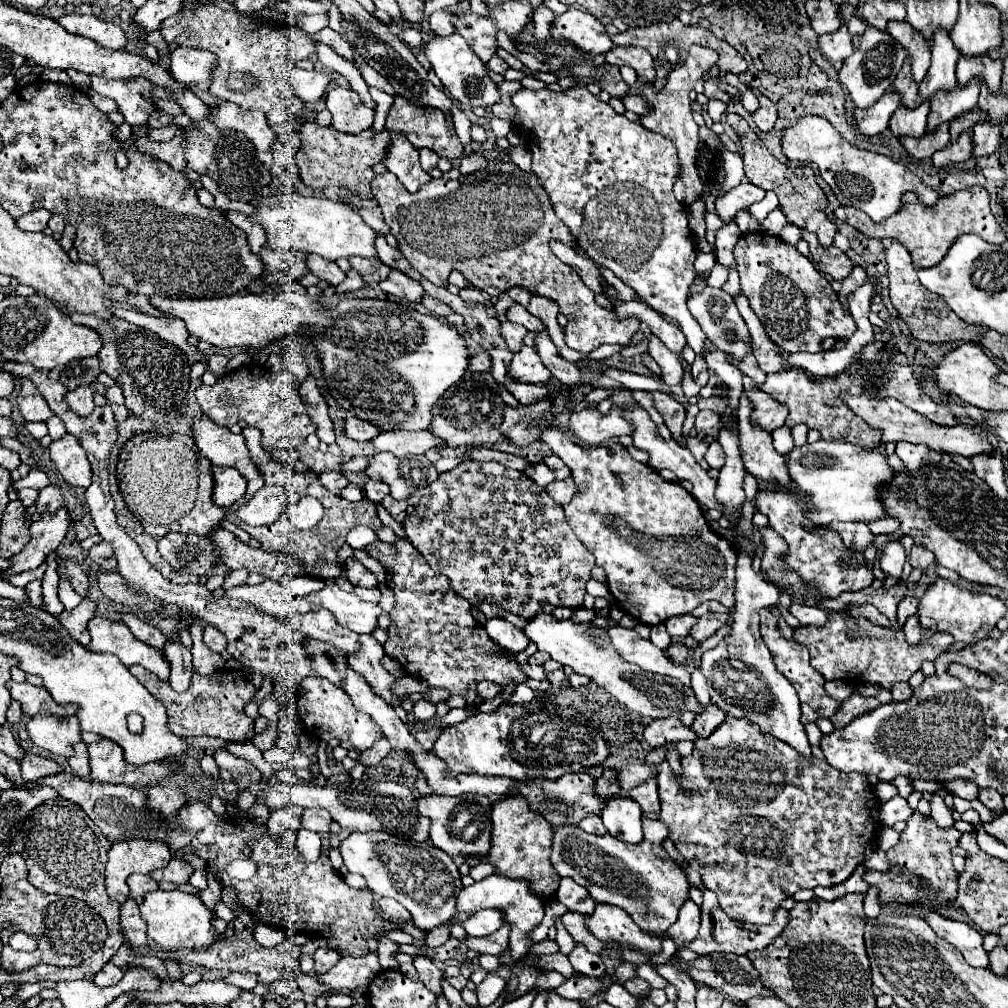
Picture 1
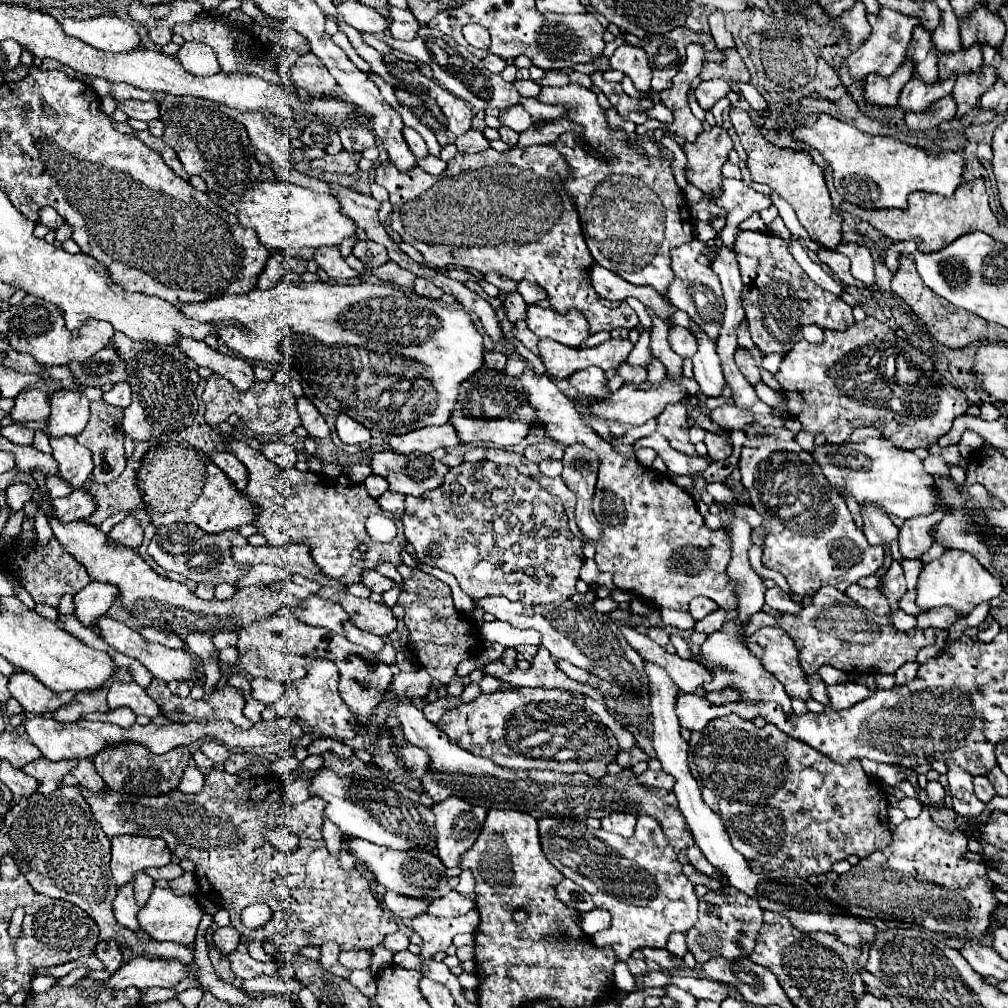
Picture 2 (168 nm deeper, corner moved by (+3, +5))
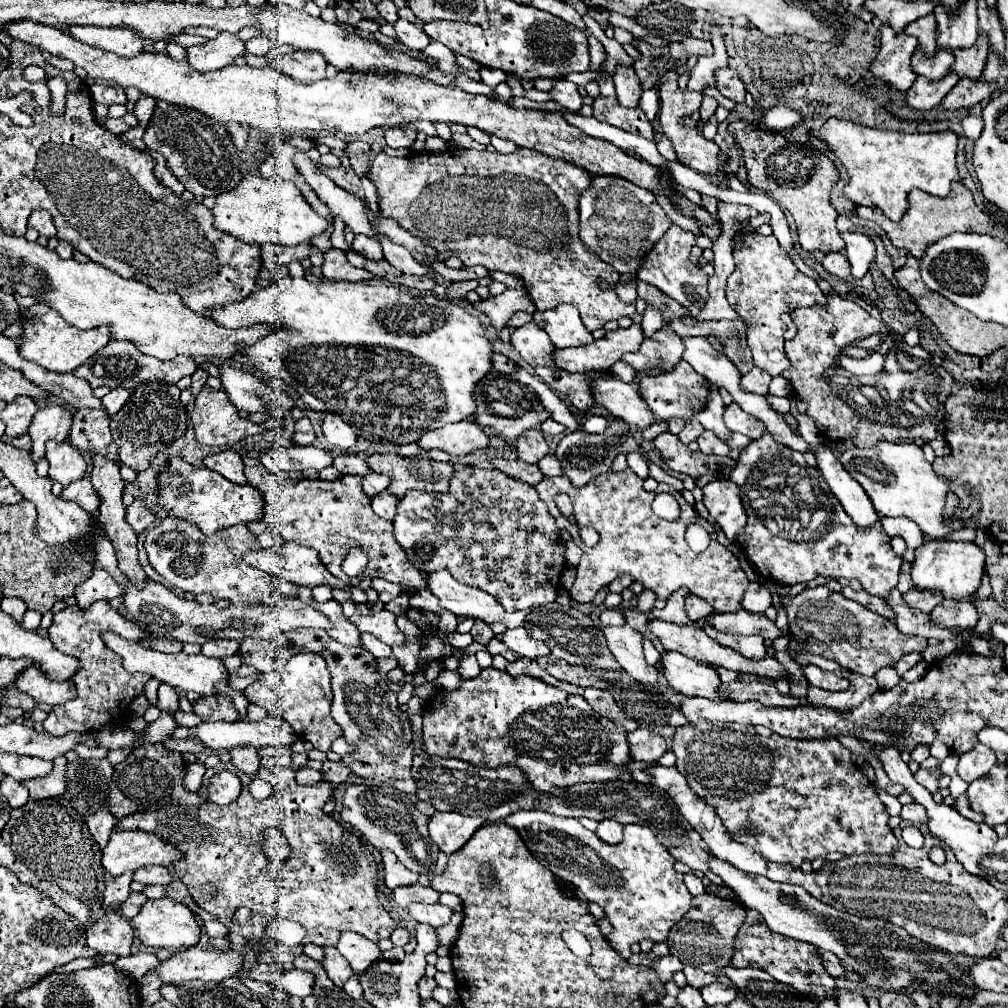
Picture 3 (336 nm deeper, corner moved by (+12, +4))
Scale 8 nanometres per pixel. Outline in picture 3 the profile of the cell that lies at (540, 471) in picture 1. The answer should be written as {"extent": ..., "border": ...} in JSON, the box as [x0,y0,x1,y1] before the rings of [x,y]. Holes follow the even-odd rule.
{"extent":[538,453,562,477],"border":[[[550,453],[550,455],[546,455],[544,459],[540,459],[540,461],[538,461],[538,467],[540,467],[540,471],[542,471],[542,475],[544,475],[544,477],[562,475],[560,463],[558,463],[558,459],[556,459],[552,453]]]}

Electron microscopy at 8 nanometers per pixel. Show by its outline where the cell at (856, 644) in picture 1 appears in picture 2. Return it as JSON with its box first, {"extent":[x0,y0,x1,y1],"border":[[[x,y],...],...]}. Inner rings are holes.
{"extent":[777,586,937,674],"border":[[[823,586],[813,596],[811,606],[803,606],[797,614],[785,614],[777,622],[795,642],[795,648],[799,650],[799,664],[807,674],[817,672],[823,664],[843,672],[893,674],[905,662],[915,660],[921,648],[935,644],[937,632],[933,628],[901,632],[893,626],[889,616],[879,616],[867,608],[855,606],[847,594],[833,586]]]}

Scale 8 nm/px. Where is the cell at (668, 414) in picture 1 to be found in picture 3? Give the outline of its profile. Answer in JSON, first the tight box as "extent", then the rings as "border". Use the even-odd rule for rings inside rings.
{"extent":[652,431,736,487],"border":[[[670,431],[660,433],[652,443],[660,451],[662,461],[668,469],[690,475],[698,487],[704,487],[706,483],[710,483],[714,479],[728,479],[730,471],[736,465],[736,461],[732,461],[730,457],[692,453]]]}

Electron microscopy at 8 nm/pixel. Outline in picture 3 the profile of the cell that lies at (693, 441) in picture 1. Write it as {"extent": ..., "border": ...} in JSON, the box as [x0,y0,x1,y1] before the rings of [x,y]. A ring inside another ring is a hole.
{"extent":[678,419,704,445],"border":[[[692,419],[692,421],[688,421],[688,423],[686,423],[686,427],[680,431],[678,439],[680,439],[682,443],[686,443],[686,445],[688,445],[688,443],[690,443],[690,441],[694,441],[702,431],[704,431],[704,427],[702,427],[696,419]]]}

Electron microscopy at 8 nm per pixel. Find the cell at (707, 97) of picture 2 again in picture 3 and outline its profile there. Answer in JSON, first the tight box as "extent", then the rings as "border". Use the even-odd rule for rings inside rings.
{"extent":[700,97,718,121],"border":[[[704,97],[702,99],[702,105],[700,105],[700,119],[702,121],[708,121],[714,115],[716,107],[718,107],[718,101],[714,97]]]}

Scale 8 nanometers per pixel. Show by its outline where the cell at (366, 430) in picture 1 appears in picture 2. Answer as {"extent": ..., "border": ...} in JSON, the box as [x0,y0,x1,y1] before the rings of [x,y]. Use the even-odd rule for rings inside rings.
{"extent":[335,414,371,444],"border":[[[339,414],[335,426],[337,426],[337,434],[339,434],[341,442],[345,442],[345,444],[361,444],[371,438],[371,432],[365,426],[361,426],[359,422],[355,422],[353,418],[349,418],[347,414]]]}

